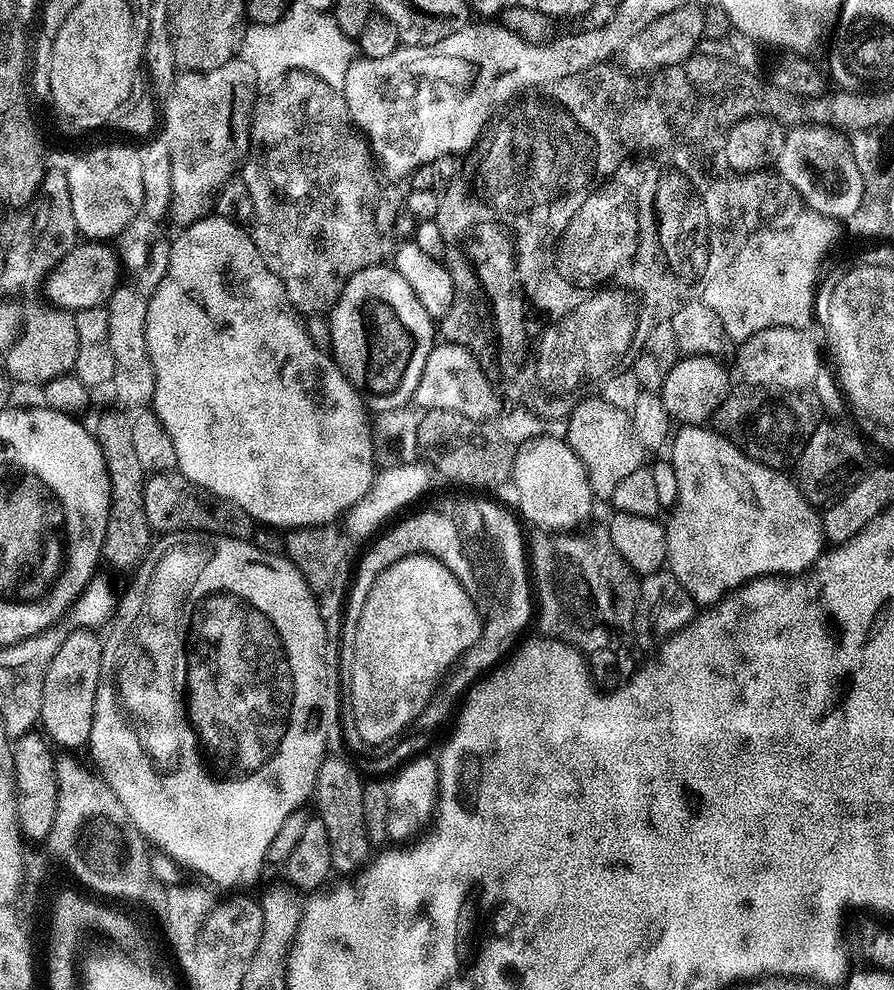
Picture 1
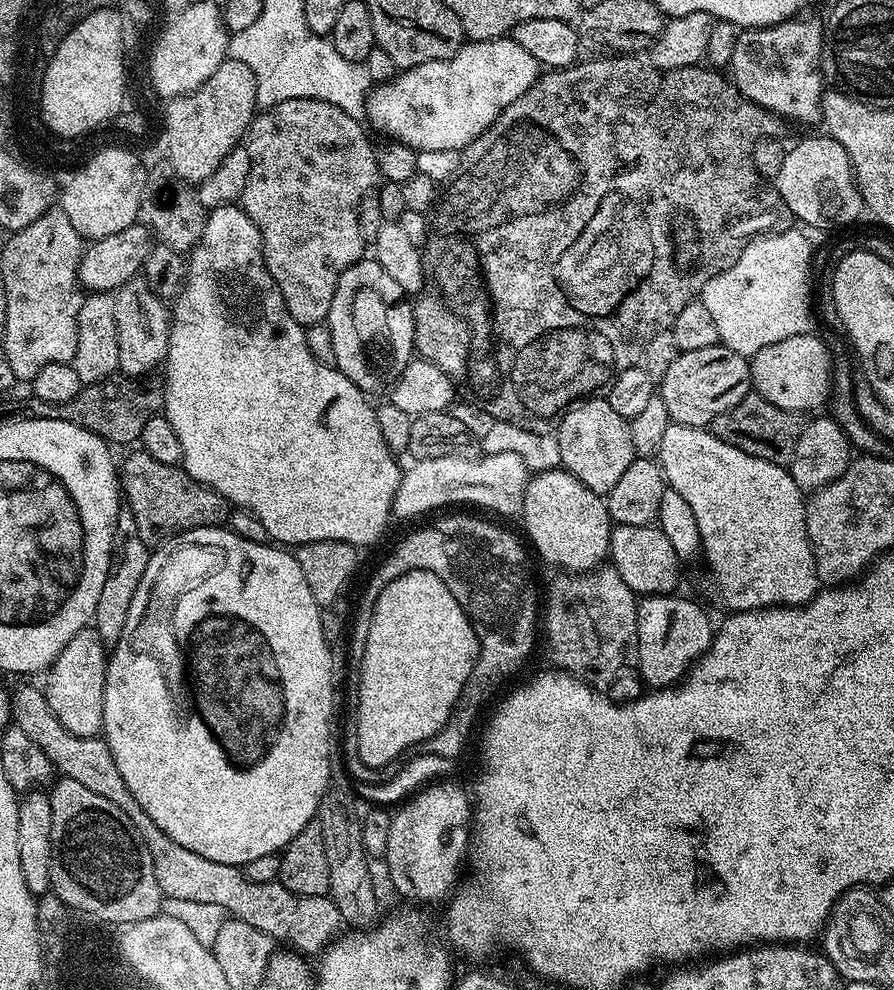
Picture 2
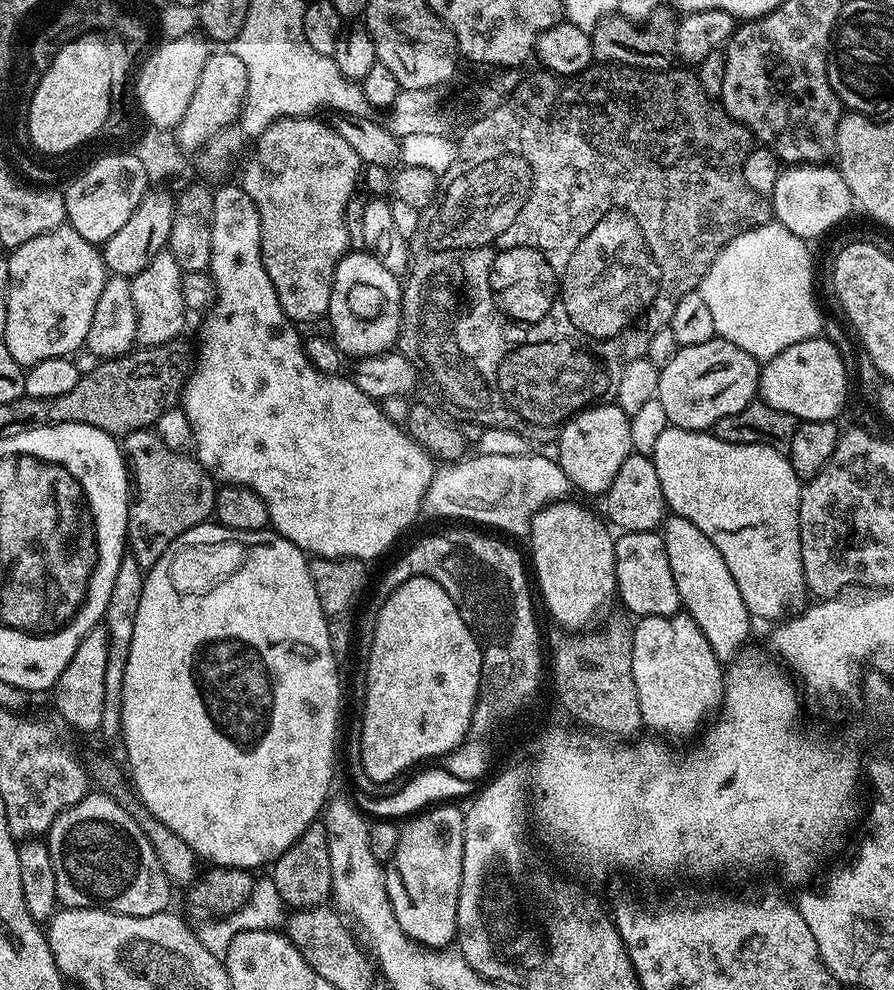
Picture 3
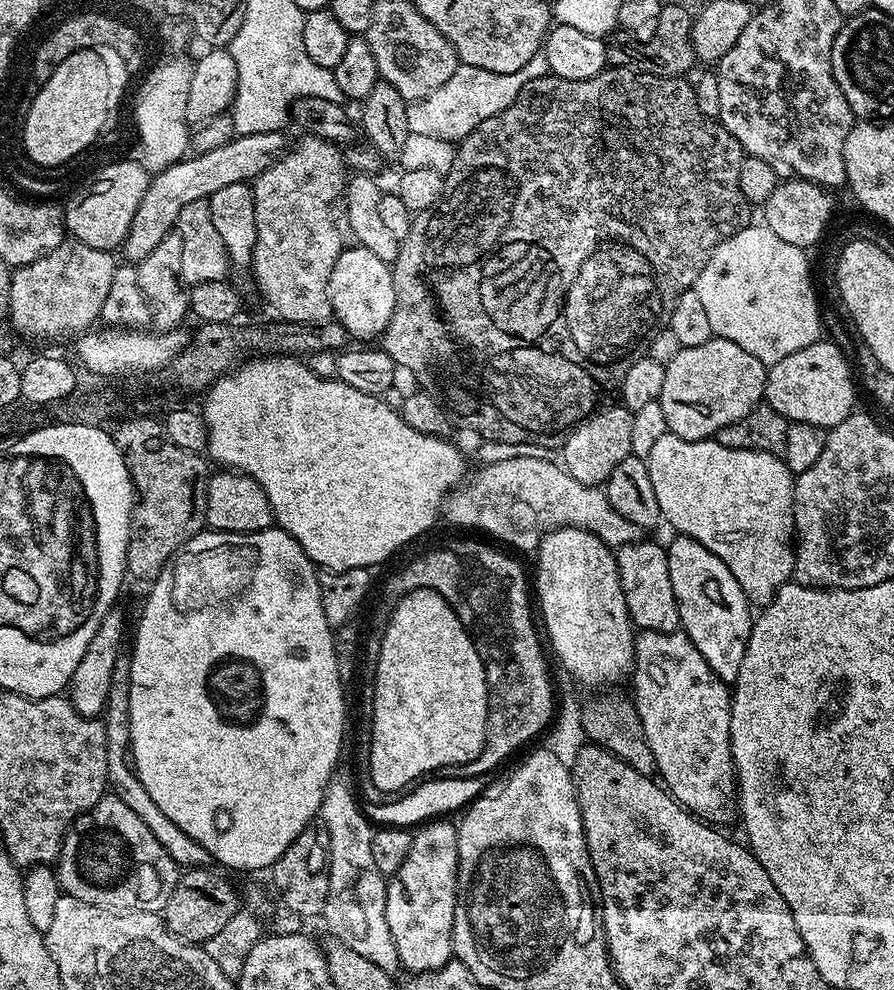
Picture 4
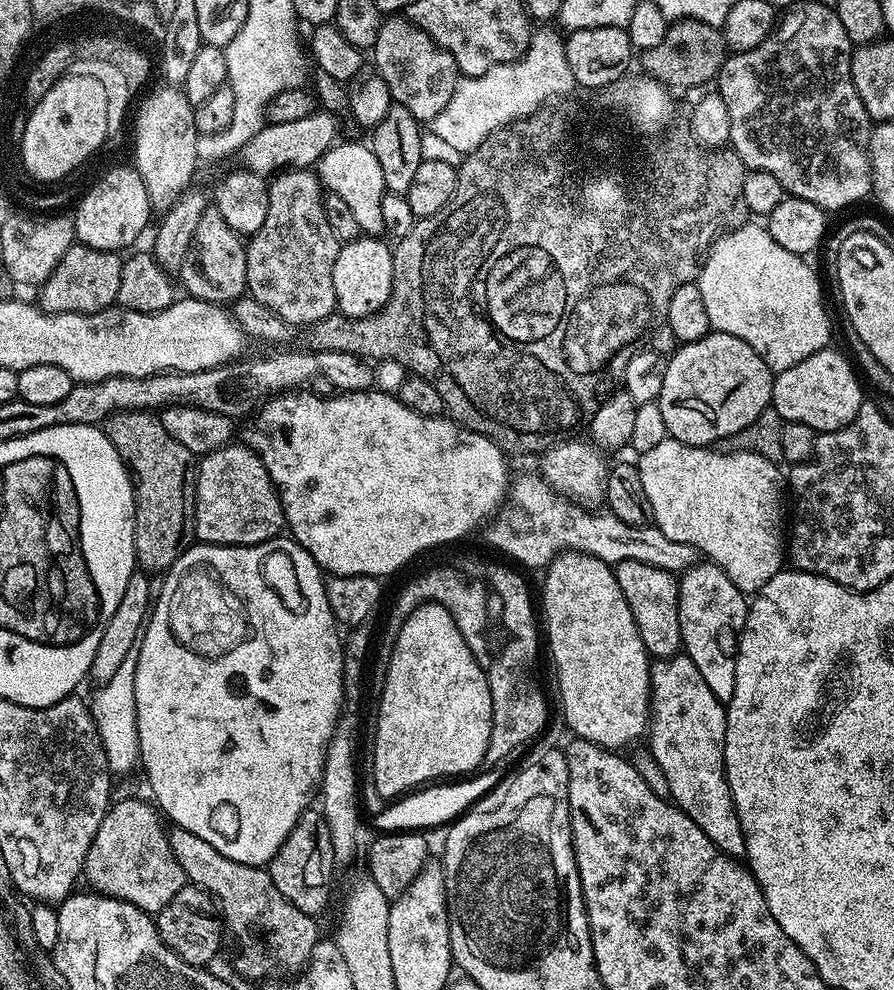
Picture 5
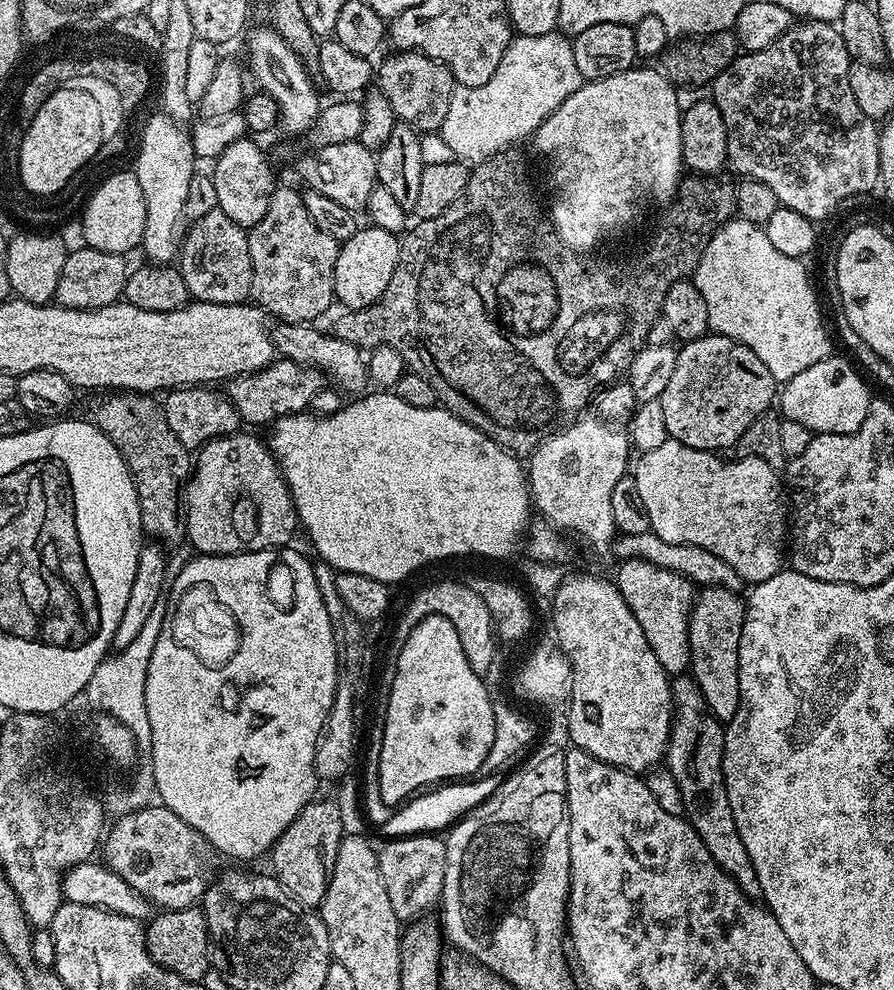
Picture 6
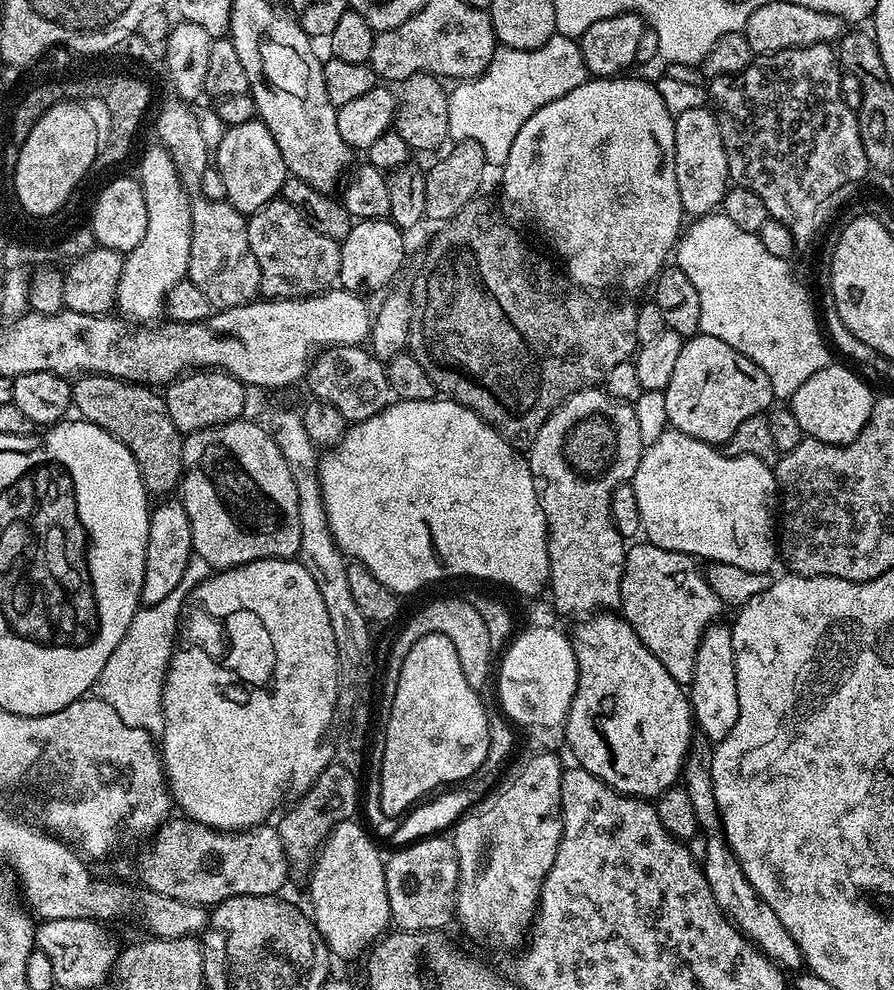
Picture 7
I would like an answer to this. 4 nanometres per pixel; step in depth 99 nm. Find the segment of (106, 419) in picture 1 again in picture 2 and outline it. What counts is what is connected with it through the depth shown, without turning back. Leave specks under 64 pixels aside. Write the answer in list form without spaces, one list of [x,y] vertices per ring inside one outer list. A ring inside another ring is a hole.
[[[121,507],[112,539],[110,570],[106,574],[105,584],[102,585],[102,594],[98,594],[98,606],[94,617],[95,630],[106,646],[114,646],[118,638],[122,638],[122,630],[126,626],[126,614],[130,614],[130,602],[134,602],[138,582],[142,582],[142,574],[146,574],[149,555],[149,545],[144,544],[142,538],[138,538],[138,526],[134,526],[134,514],[128,507]]]

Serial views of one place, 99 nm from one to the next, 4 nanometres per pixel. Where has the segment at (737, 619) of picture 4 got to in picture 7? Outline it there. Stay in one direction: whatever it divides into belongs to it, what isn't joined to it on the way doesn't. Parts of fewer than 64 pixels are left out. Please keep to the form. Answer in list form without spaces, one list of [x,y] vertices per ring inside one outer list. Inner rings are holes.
[[[717,622],[704,631],[704,637],[700,639],[698,654],[694,658],[694,674],[692,683],[687,689],[686,695],[692,705],[692,719],[695,727],[705,736],[703,739],[709,745],[715,746],[734,730],[734,722],[738,722],[738,684],[736,671],[734,670],[734,646],[732,645],[732,629],[727,623]]]

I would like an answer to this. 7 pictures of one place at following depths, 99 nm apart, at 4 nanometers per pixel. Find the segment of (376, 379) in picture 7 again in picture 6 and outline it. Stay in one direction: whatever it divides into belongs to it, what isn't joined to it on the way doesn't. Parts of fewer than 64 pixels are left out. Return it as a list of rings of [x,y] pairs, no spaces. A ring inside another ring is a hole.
[[[280,322],[275,326],[277,328],[273,327],[270,332],[272,347],[283,359],[293,360],[309,368],[320,369],[327,379],[329,376],[330,379],[336,380],[332,382],[337,389],[345,393],[352,392],[348,394],[360,394],[369,387],[368,361],[361,349],[355,348],[350,342],[342,342],[327,331],[319,332],[316,326],[308,322],[302,324]]]

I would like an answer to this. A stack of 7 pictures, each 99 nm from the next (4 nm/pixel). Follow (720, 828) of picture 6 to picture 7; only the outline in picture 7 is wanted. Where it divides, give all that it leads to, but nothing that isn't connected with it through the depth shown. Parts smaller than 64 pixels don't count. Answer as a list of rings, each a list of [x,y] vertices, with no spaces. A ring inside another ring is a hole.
[[[703,743],[691,745],[688,759],[682,769],[682,786],[690,794],[690,803],[694,806],[694,814],[698,818],[700,828],[708,835],[704,844],[704,860],[702,856],[702,871],[706,882],[712,891],[714,902],[720,911],[734,925],[737,932],[745,940],[751,942],[772,963],[780,965],[781,969],[801,967],[804,956],[798,950],[794,938],[790,938],[790,930],[782,926],[778,914],[770,910],[770,906],[756,893],[754,886],[746,878],[736,855],[730,851],[724,841],[724,833],[720,831],[720,816],[716,812],[714,788],[712,786],[712,757],[709,749]]]

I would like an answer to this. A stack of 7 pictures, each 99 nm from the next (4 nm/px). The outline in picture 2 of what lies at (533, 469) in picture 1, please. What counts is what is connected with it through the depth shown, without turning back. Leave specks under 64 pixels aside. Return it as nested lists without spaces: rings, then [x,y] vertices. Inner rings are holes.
[[[555,467],[556,468],[548,468],[545,472],[538,473],[537,476],[535,473],[535,475],[529,479],[526,490],[524,491],[524,506],[522,509],[522,517],[524,516],[524,528],[528,531],[528,536],[532,539],[532,544],[536,547],[537,554],[540,555],[546,563],[553,564],[554,567],[560,568],[556,570],[563,570],[568,574],[583,574],[590,572],[593,568],[601,567],[603,560],[600,559],[602,559],[603,556],[605,559],[605,557],[609,555],[608,543],[610,542],[610,534],[612,533],[614,525],[611,518],[608,516],[608,506],[605,497],[594,494],[594,490],[590,490],[586,486],[582,486],[582,482],[578,482],[578,478],[574,478],[569,474],[569,472],[565,472],[563,467]]]

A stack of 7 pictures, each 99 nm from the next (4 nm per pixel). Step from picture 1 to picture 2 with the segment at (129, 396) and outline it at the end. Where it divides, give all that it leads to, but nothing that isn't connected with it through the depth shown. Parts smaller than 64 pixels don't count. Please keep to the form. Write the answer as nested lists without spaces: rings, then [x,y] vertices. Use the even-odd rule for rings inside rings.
[[[143,278],[126,281],[115,293],[114,322],[118,326],[119,371],[128,378],[144,378],[161,367],[168,355],[170,308]]]

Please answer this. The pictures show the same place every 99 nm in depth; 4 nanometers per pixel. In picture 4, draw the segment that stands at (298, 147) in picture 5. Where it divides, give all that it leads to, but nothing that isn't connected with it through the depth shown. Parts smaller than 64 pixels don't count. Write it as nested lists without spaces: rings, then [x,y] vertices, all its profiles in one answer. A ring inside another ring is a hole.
[[[283,131],[233,135],[232,140],[218,145],[217,148],[208,148],[197,156],[189,155],[177,164],[159,169],[149,179],[146,194],[142,194],[142,202],[138,202],[138,210],[122,245],[122,252],[129,256],[125,257],[129,261],[138,262],[146,258],[146,254],[151,254],[154,246],[158,246],[158,242],[162,242],[162,238],[166,238],[166,234],[175,229],[182,210],[186,210],[190,202],[218,194],[218,190],[226,186],[255,181],[257,176],[274,166],[274,162],[278,162],[284,155],[284,135]]]

